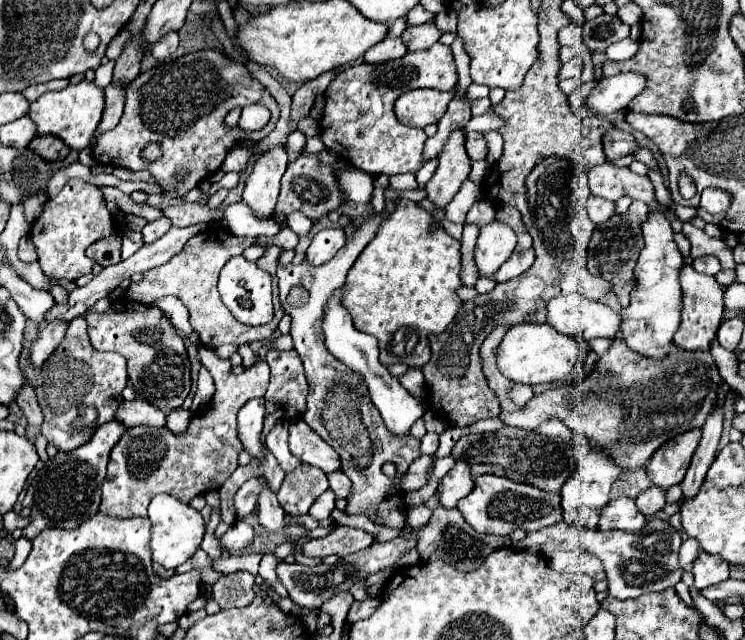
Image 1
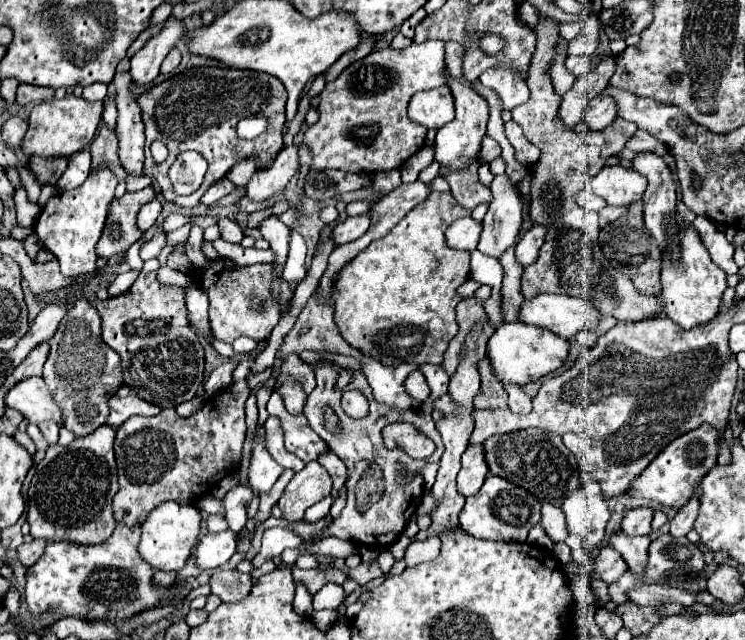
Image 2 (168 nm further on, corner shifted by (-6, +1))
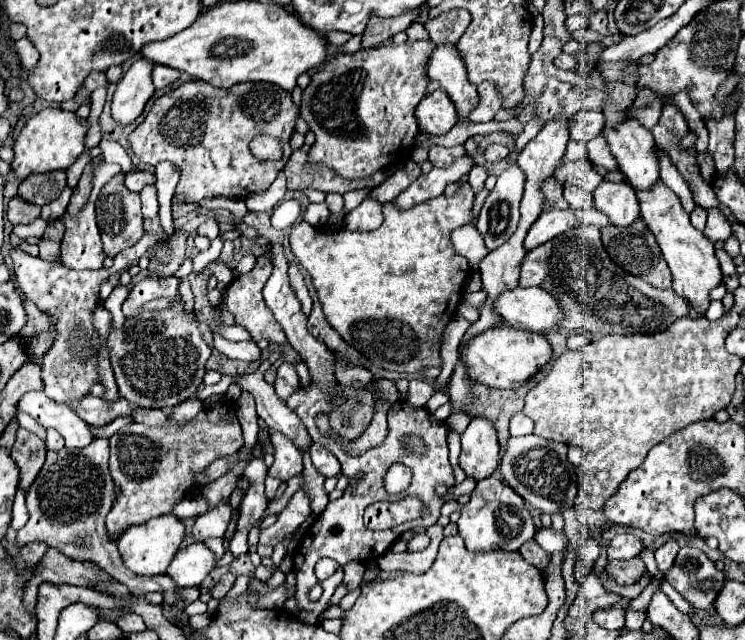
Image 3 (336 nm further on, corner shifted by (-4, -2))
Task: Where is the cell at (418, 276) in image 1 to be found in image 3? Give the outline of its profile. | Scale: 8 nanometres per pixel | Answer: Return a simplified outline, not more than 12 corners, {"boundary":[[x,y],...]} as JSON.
{"boundary":[[465,182],[373,232],[299,222],[329,324],[373,364],[443,366],[471,272]]}

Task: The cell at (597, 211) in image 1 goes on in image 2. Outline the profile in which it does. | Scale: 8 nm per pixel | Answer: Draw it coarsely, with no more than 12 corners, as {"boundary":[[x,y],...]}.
{"boundary":[[591,187],[577,193],[577,203],[591,211],[603,209],[607,203],[597,197]]}

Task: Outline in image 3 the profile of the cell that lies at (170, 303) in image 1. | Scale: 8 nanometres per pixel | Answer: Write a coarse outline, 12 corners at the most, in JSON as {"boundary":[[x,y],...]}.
{"boundary":[[42,238],[38,246],[42,259],[60,262],[60,244]]}

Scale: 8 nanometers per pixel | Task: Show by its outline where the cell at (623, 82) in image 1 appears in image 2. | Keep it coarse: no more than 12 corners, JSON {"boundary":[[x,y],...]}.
{"boundary":[[607,95],[591,99],[583,113],[589,131],[605,129],[617,117]]}

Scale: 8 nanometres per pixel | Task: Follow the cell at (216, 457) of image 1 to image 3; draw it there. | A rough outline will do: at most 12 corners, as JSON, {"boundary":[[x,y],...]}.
{"boundary":[[235,406],[111,436],[107,532],[169,514],[239,452]]}

